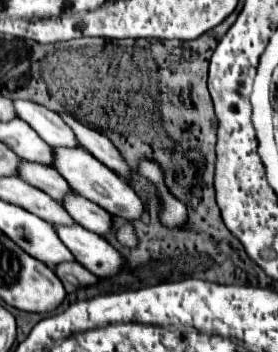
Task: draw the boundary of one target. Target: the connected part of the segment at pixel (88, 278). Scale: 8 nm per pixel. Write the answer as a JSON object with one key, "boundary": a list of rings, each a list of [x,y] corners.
{"boundary":[[[65,261],[65,263],[55,265],[55,275],[65,283],[65,289],[69,293],[75,291],[77,287],[91,285],[91,283],[97,281],[97,277],[77,261]]]}

